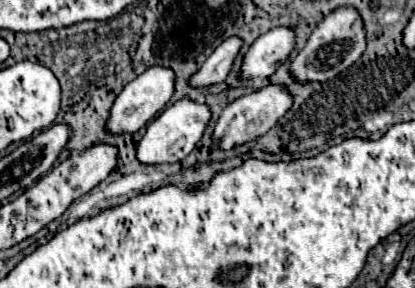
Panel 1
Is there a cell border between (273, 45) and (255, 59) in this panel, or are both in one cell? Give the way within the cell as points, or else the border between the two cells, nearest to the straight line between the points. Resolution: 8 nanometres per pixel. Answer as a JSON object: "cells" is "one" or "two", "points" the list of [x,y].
{"cells":"one","points":[[262,48]]}

